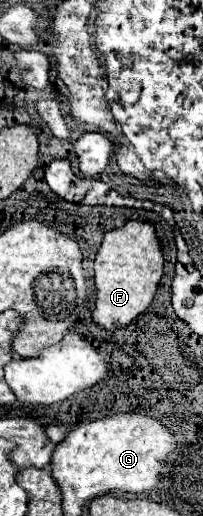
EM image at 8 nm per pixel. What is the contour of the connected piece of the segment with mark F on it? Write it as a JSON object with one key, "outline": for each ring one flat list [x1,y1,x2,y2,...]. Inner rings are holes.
{"outline":[[127,222,123,228,105,234,95,256,95,290,97,300,93,308,93,322,99,328,125,328,133,318,147,310,157,284,163,274,163,254,155,238,155,228,147,222]]}

